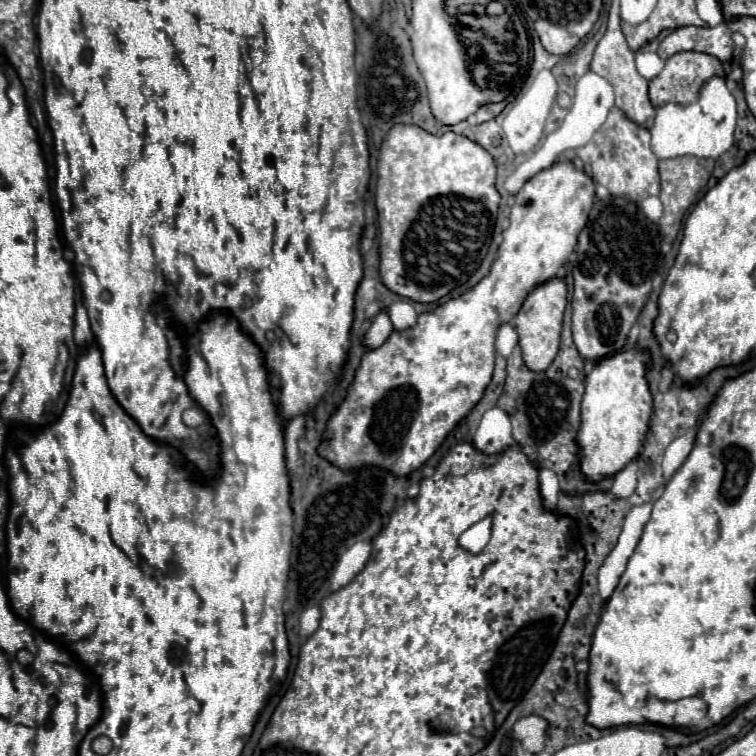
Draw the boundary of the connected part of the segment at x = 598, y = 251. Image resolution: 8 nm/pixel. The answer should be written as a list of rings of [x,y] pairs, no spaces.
[[[610,197],[606,201],[596,201],[592,211],[590,211],[590,219],[586,223],[586,227],[582,229],[582,233],[578,235],[578,245],[576,245],[576,253],[578,253],[578,265],[572,269],[572,277],[574,277],[574,293],[572,293],[572,335],[574,335],[574,345],[578,347],[578,353],[582,355],[584,361],[590,361],[590,363],[598,363],[598,359],[602,359],[602,355],[614,355],[614,351],[622,351],[628,343],[628,333],[632,329],[632,325],[636,323],[638,315],[640,315],[640,309],[644,305],[644,301],[648,299],[650,291],[652,291],[652,277],[656,275],[658,267],[662,265],[664,257],[662,257],[662,251],[660,251],[660,229],[656,223],[648,221],[636,203],[630,203],[622,197]]]

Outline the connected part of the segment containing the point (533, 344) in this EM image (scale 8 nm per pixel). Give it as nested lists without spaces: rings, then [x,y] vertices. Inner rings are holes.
[[[550,279],[542,285],[538,285],[520,307],[518,315],[514,317],[514,327],[518,333],[518,345],[522,349],[522,359],[530,371],[544,371],[550,367],[558,353],[560,343],[560,329],[562,329],[562,317],[566,309],[566,283],[564,279]]]

